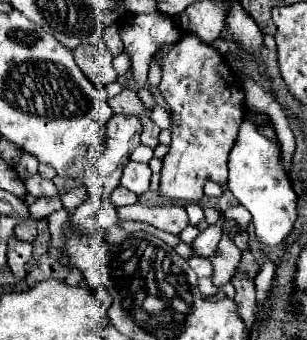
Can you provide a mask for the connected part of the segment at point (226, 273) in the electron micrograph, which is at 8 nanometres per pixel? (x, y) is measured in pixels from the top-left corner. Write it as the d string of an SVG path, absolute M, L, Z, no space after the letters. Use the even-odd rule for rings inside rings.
M222 227L222 241L220 241L220 253L210 257L212 265L214 265L214 273L212 273L212 281L216 287L228 283L234 273L236 273L236 265L240 263L240 249L234 245L234 241L228 237L226 229Z

